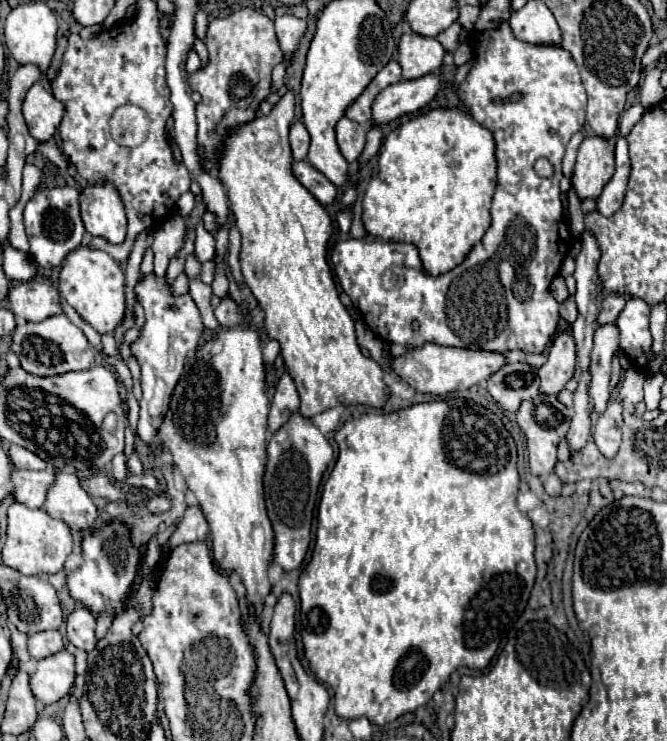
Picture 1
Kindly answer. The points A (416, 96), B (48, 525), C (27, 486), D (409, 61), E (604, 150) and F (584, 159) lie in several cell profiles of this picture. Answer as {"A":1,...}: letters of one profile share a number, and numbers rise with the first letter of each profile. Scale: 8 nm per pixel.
{"A":1,"B":2,"C":3,"D":4,"E":5,"F":5}

